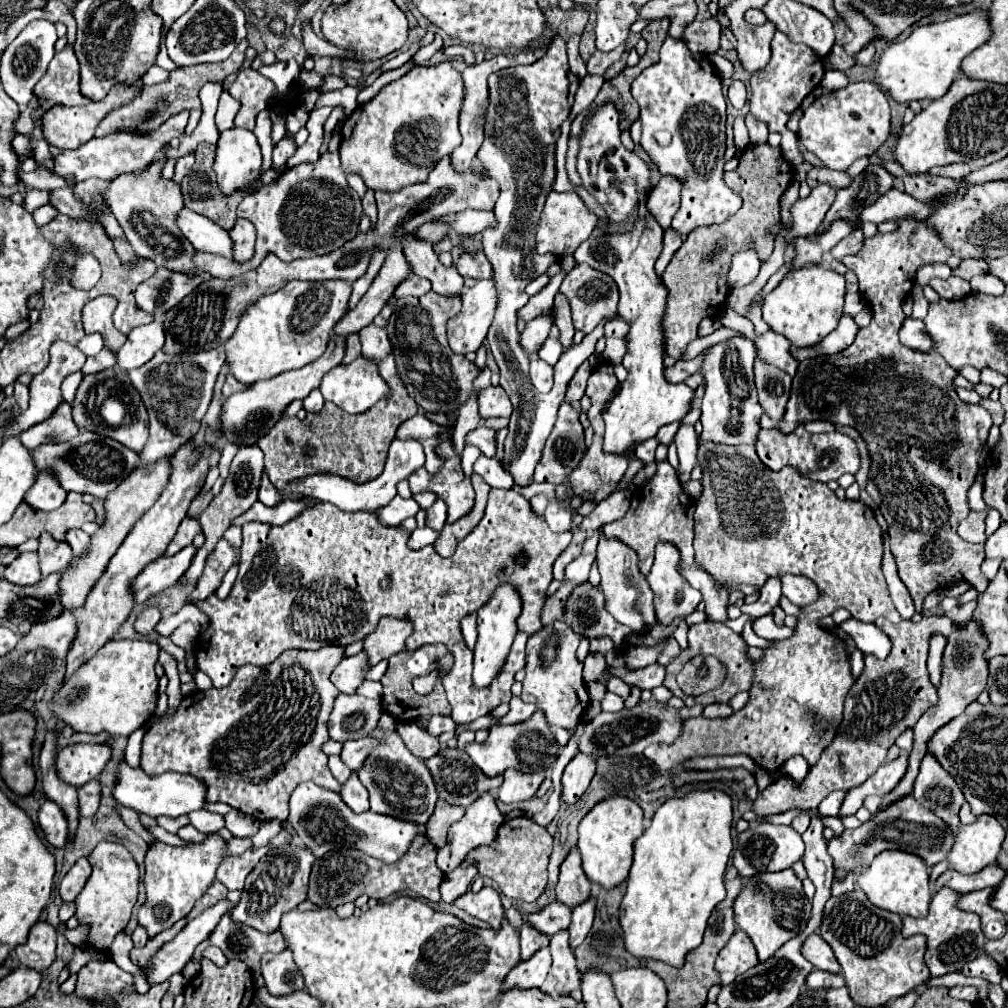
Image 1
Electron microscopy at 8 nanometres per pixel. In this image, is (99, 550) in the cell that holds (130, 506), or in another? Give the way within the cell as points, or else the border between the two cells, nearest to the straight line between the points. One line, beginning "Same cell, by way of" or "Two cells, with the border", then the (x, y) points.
Same cell, by way of (118, 528)

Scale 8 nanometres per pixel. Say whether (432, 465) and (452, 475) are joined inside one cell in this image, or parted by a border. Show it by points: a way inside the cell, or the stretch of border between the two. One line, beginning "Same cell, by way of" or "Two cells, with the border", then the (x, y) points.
Two cells, with the border (424, 468), (431, 474), (436, 474), (440, 471), (444, 460), (439, 456), (439, 453), (436, 453), (436, 449), (444, 441), (452, 441)

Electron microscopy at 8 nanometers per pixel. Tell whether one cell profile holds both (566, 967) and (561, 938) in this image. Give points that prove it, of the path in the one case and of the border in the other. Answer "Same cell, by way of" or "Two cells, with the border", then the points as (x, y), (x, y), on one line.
Same cell, by way of (556, 952)

